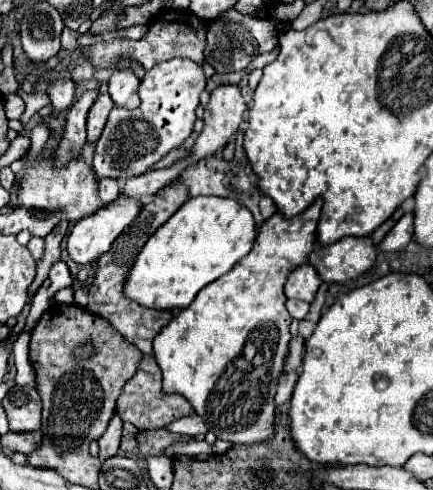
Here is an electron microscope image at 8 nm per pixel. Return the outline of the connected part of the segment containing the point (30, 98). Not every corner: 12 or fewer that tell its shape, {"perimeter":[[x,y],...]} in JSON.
{"perimeter":[[43,90],[17,93],[25,102],[19,118],[26,125],[31,117],[49,104]]}

